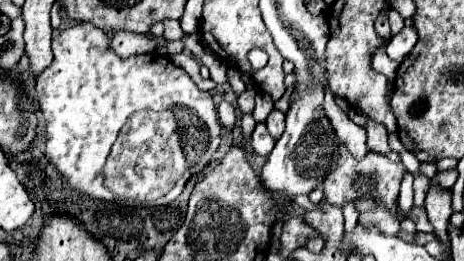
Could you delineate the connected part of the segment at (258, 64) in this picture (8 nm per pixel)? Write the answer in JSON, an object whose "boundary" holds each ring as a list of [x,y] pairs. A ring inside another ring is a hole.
{"boundary":[[[255,48],[247,55],[253,70],[263,68],[268,62],[268,55],[263,49]]]}

